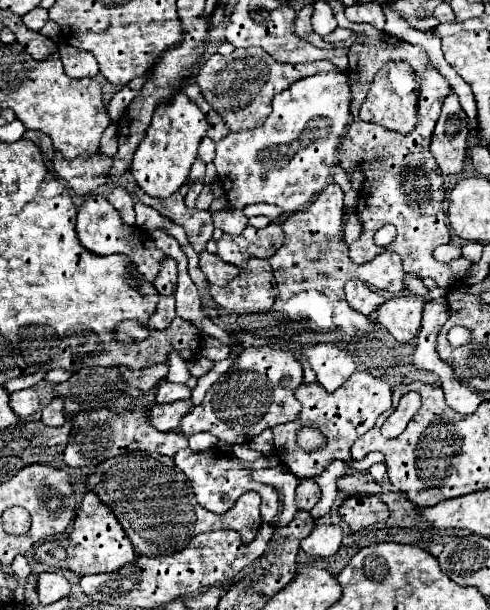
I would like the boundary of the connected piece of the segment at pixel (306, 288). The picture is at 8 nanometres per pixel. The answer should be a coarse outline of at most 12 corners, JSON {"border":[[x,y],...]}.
{"border":[[327,188],[285,224],[269,258],[271,312],[309,332],[373,336],[345,300],[357,278],[403,292],[397,252],[349,260],[343,190]]}

